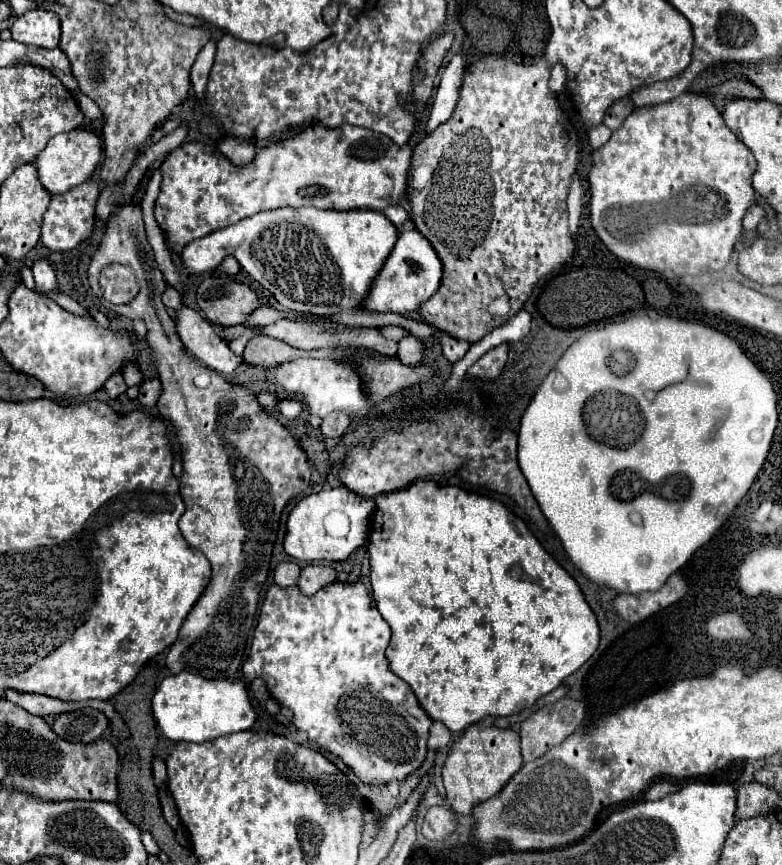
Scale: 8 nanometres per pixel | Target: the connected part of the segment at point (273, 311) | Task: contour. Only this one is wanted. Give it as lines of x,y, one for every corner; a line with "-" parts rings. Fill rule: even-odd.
262,307
255,310
248,318
253,325
269,325
279,319
285,318
285,314
281,309
273,307

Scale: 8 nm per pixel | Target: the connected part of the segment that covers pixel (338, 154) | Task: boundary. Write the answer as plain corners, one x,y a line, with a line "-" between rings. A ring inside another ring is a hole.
312,124
294,136
260,148
254,160
242,168
234,166
214,142
190,138
172,150
162,164
164,180
154,216
170,250
180,256
188,242
262,210
282,206
384,210
404,198
410,158
410,144
398,148
388,136
350,124
338,128

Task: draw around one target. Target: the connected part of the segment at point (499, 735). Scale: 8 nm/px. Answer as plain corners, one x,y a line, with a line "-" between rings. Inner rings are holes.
472,724
456,740
442,768
444,790
450,808
462,816
472,816
474,806
496,796
502,790
502,786
508,784
512,774
520,770
520,766
520,736
514,730
500,730
494,726
480,728
478,724

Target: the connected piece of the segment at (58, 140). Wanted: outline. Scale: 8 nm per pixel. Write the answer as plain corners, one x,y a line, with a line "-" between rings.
78,128
66,134
56,134
56,138
50,138
48,146
36,156
34,166
44,190
48,190
50,194
64,194
70,188
90,180
100,158
102,158
102,148
98,136
94,132

